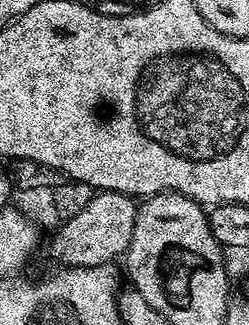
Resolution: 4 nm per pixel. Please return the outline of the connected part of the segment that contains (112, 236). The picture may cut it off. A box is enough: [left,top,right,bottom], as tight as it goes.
[47,191,137,267]

